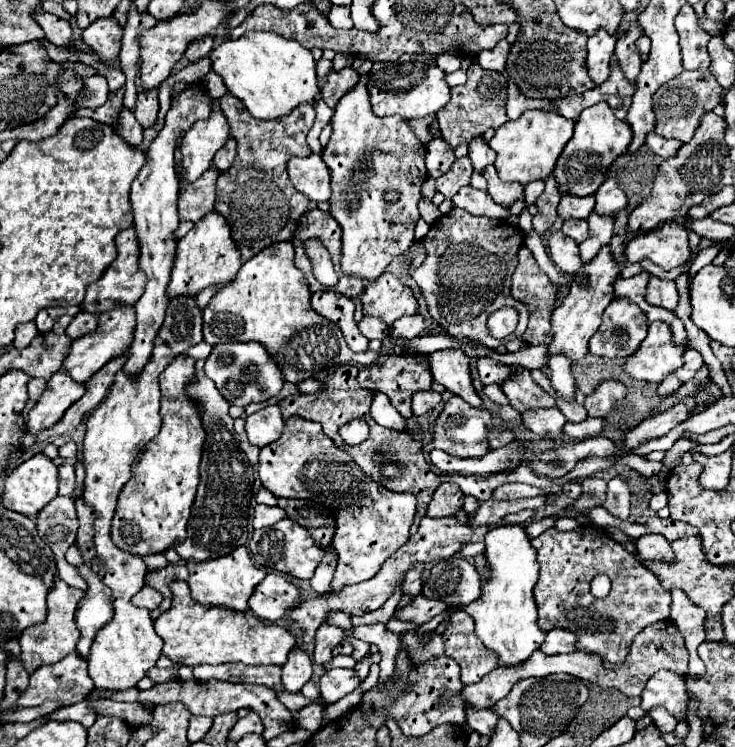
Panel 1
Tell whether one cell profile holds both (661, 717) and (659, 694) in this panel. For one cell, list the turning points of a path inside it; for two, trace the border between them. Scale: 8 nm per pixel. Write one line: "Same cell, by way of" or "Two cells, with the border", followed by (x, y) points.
Two cells, with the border (649, 715), (653, 708), (662, 706), (678, 721)

